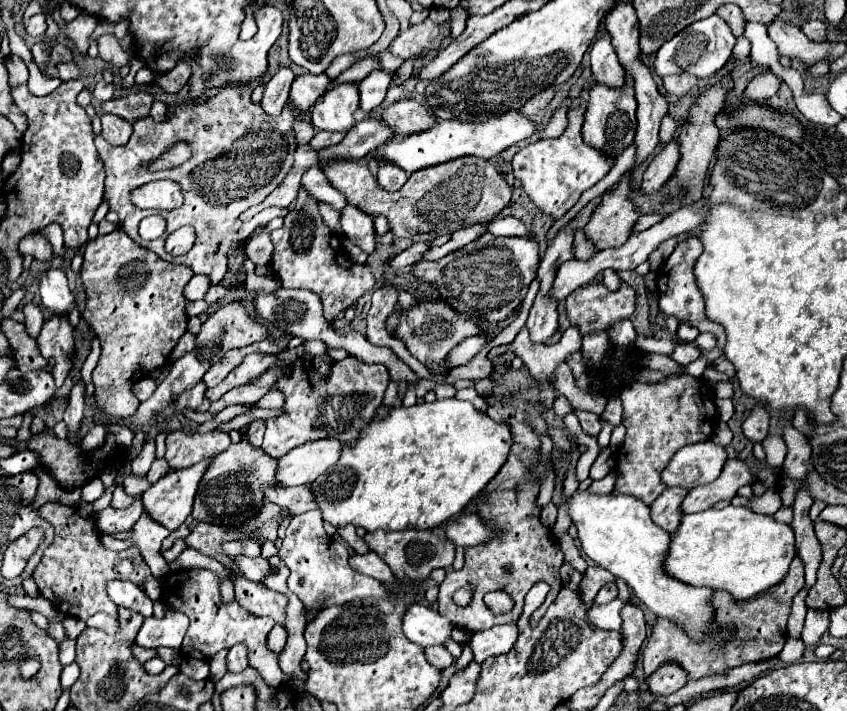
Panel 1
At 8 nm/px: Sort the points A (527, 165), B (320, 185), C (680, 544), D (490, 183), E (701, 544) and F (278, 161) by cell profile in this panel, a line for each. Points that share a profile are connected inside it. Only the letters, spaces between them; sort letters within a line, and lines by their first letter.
A
B
C E
D
F

